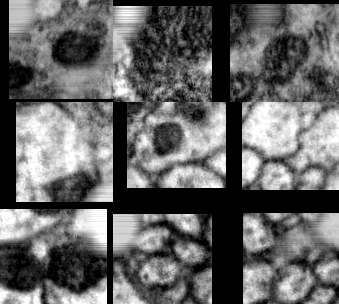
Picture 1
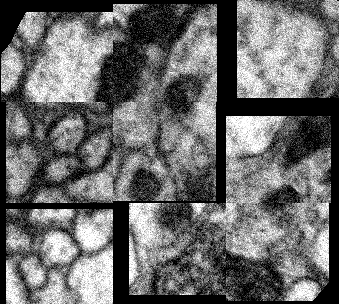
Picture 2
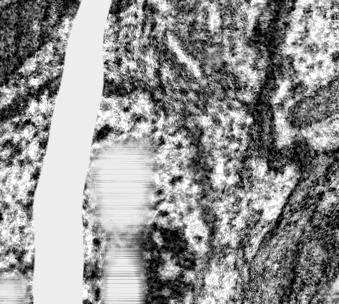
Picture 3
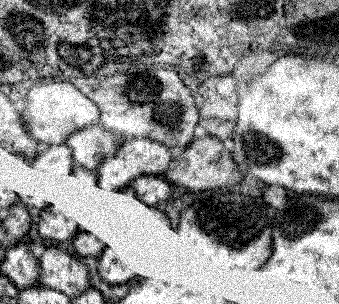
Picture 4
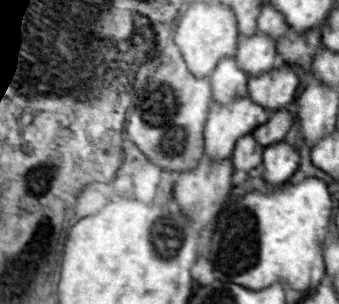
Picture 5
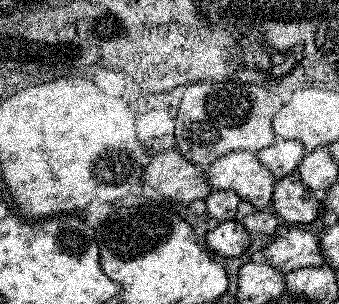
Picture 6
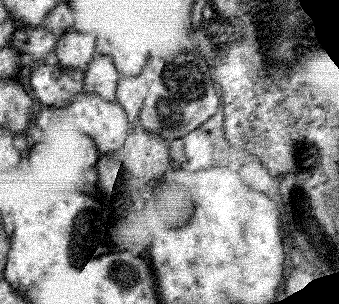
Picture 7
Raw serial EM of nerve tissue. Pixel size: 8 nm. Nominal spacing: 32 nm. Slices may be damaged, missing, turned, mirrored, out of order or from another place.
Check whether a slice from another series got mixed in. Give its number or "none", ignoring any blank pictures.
3

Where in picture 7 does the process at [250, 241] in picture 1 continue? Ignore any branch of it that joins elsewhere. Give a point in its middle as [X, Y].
[52, 85]

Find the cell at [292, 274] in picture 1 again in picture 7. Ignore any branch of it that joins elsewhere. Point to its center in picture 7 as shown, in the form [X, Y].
[6, 62]

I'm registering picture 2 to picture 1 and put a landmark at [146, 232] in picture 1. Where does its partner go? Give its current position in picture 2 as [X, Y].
[106, 148]

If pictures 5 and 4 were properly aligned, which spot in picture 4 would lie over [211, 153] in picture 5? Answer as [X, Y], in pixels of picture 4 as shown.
[163, 155]

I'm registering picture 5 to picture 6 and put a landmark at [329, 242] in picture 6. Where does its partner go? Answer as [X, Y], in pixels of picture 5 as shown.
[326, 70]

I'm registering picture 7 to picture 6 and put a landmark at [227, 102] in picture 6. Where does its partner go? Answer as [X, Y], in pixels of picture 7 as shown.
[188, 77]

